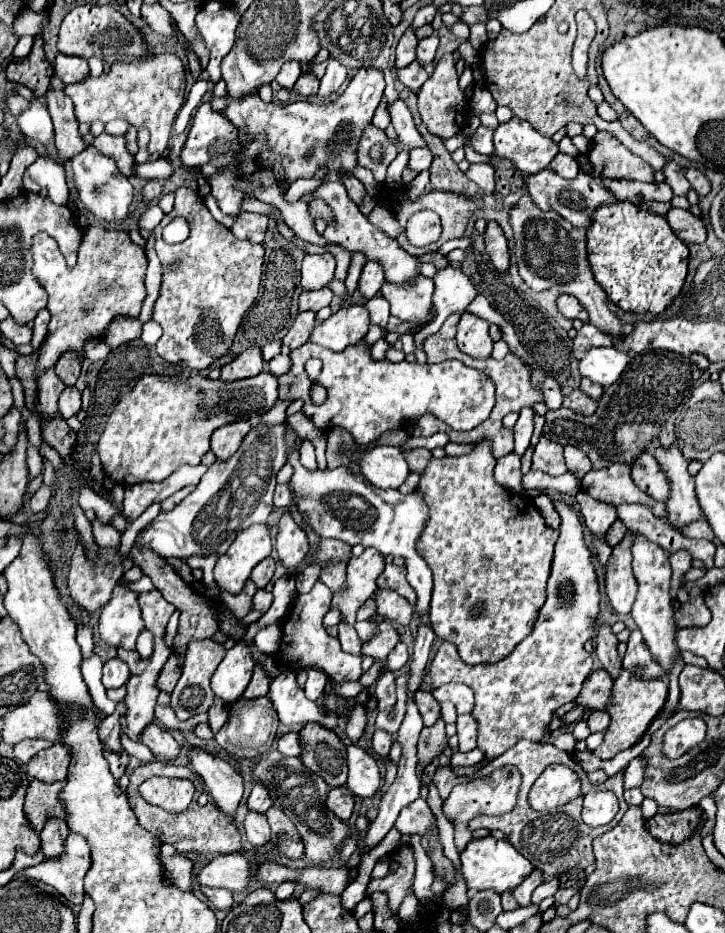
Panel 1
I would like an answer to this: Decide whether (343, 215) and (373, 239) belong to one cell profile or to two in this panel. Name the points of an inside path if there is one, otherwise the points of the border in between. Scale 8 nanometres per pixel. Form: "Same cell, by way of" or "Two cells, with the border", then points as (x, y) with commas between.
Same cell, by way of (354, 232)

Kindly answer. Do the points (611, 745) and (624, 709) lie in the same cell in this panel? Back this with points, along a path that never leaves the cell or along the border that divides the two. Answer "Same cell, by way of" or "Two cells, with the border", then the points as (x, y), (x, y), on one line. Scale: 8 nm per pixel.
Same cell, by way of (622, 726)

